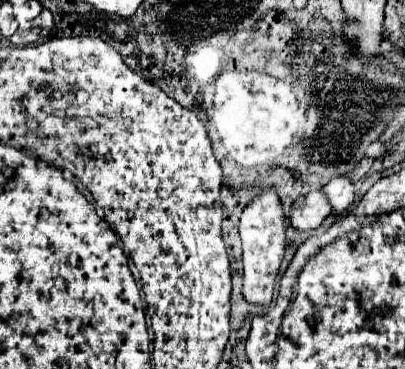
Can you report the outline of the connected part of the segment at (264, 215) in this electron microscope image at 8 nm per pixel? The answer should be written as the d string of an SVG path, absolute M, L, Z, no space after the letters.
M275 191L259 193L241 213L239 235L243 243L243 297L251 305L267 307L273 297L275 277L285 253L285 231L287 221L283 217L283 207Z

